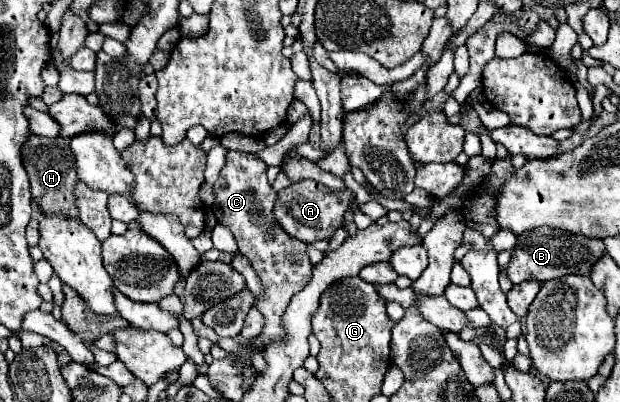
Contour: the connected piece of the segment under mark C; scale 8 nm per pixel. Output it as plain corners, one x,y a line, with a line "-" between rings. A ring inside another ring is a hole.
226,151
226,163
220,171
218,181
214,183
214,197
212,211
224,227
232,231
238,243
238,251
250,261
252,269
258,273
264,285
264,297
256,297
256,307
264,311
264,331
258,335
252,343
248,343
252,349
262,349
270,339
282,337
280,317
284,315
286,305
290,303
292,295
302,291
310,277
312,277
312,263
306,253
306,245
298,239
288,237
272,215
272,205
276,201
276,191
266,179
268,165
250,153
240,151

